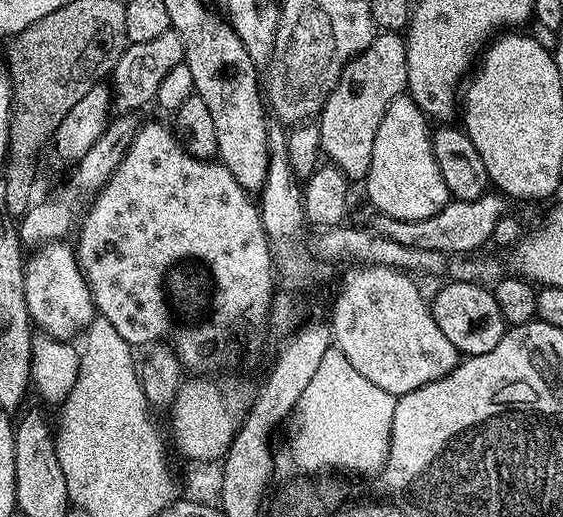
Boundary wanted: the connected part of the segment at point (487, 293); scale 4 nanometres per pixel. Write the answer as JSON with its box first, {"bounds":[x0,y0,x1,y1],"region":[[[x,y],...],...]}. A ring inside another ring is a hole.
{"bounds":[429,281,508,356],"region":[[[447,281],[434,294],[434,299],[429,299],[430,314],[436,320],[440,332],[452,340],[459,355],[469,356],[492,352],[496,344],[506,334],[508,323],[500,312],[500,304],[496,304],[493,289],[480,284],[468,284],[467,282]]]}

